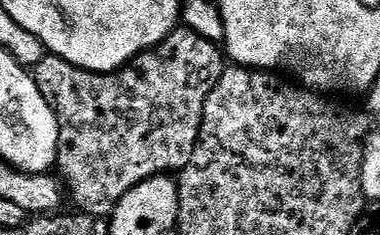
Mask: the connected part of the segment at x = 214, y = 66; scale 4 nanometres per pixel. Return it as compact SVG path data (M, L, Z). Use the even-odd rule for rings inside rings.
M179 26L168 34L168 38L164 38L164 42L160 42L155 48L149 48L148 51L142 52L130 63L124 65L123 68L119 68L117 72L89 72L83 68L77 68L72 62L53 54L43 56L38 64L33 65L32 75L36 86L40 90L40 94L44 94L48 106L52 106L52 110L58 119L58 163L56 172L64 185L65 191L68 193L69 203L71 200L78 207L75 209L79 213L106 218L118 205L120 198L124 198L124 194L128 194L128 190L132 190L140 182L144 182L153 176L181 173L182 169L188 166L188 162L196 150L196 142L198 141L202 115L204 114L204 102L222 76L224 71L222 60L224 61L224 52L217 43L194 33L188 27Z

